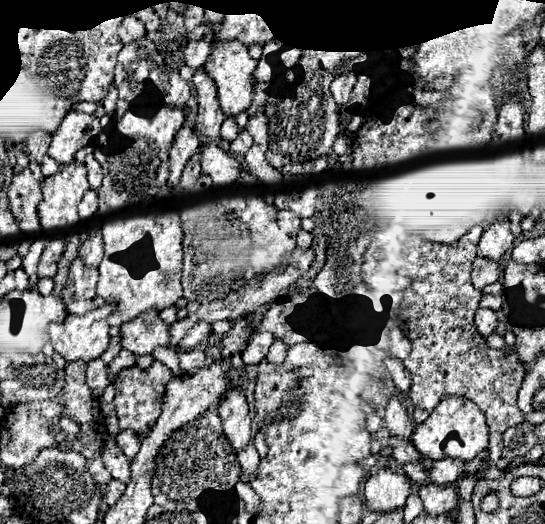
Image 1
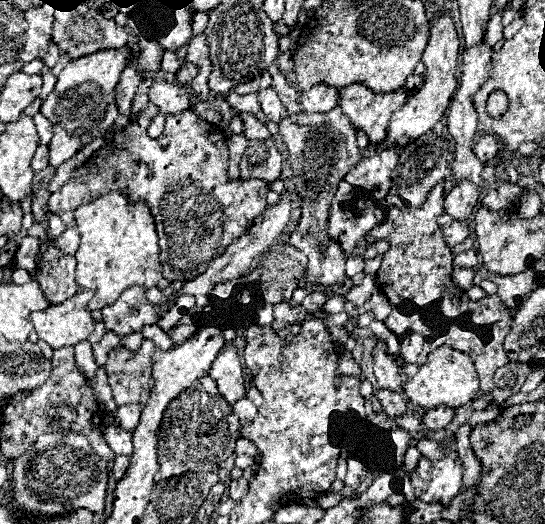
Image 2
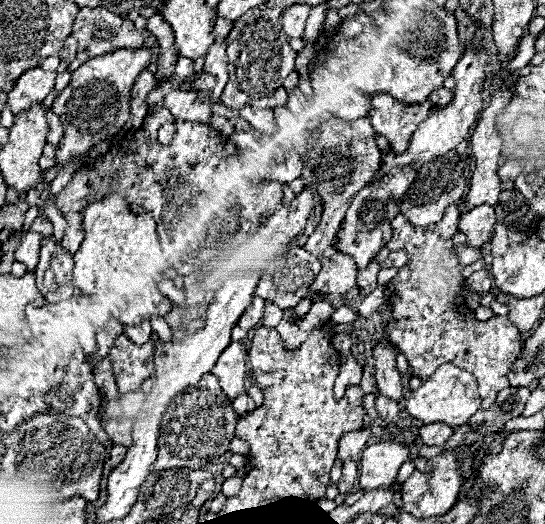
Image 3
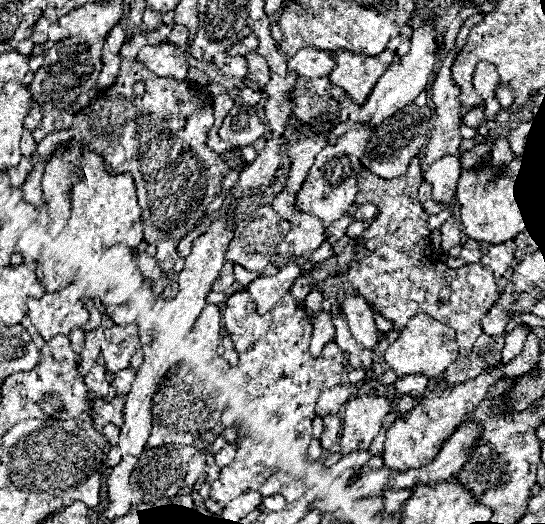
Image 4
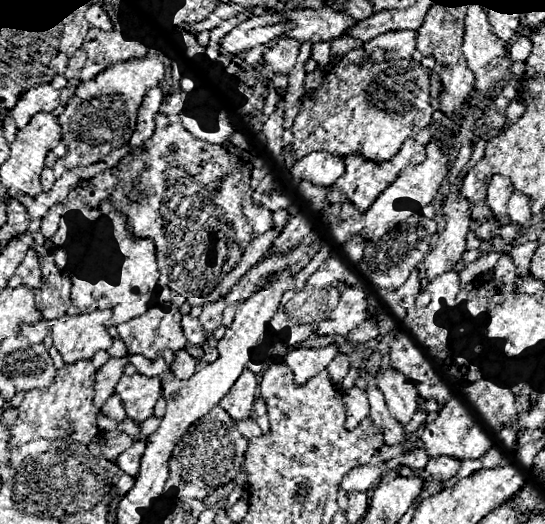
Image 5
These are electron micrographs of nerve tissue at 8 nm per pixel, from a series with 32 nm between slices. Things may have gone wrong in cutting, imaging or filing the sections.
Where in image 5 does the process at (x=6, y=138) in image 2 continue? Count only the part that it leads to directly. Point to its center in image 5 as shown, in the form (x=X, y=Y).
(x=21, y=175)

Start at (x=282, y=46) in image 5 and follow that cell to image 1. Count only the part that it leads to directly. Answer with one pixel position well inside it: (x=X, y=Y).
(x=342, y=90)

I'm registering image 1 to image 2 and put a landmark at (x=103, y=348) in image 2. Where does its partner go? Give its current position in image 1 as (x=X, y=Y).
(x=116, y=368)

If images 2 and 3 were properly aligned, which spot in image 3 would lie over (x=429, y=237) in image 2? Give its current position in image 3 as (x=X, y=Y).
(x=442, y=253)

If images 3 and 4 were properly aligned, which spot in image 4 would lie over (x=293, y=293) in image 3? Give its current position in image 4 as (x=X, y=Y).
(x=263, y=254)

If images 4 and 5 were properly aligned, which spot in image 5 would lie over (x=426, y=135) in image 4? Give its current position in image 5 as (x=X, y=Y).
(x=429, y=246)

